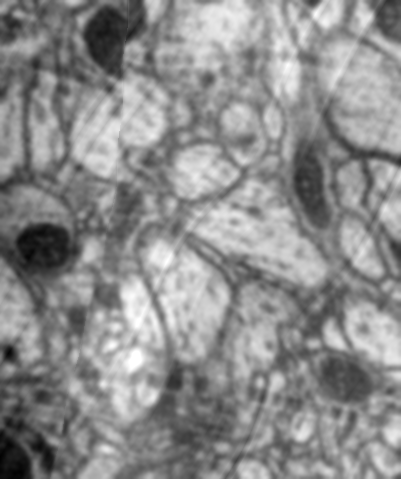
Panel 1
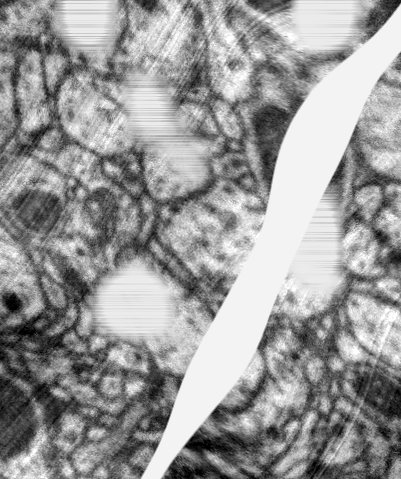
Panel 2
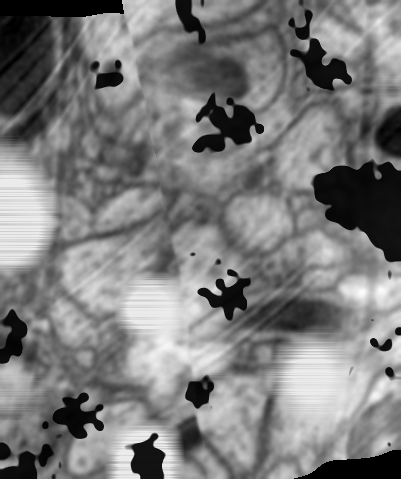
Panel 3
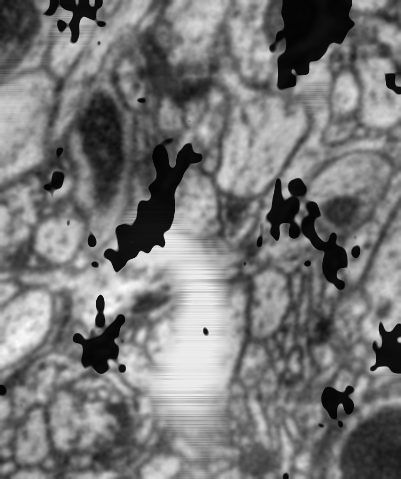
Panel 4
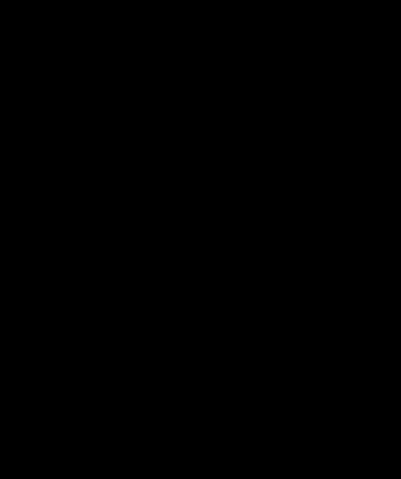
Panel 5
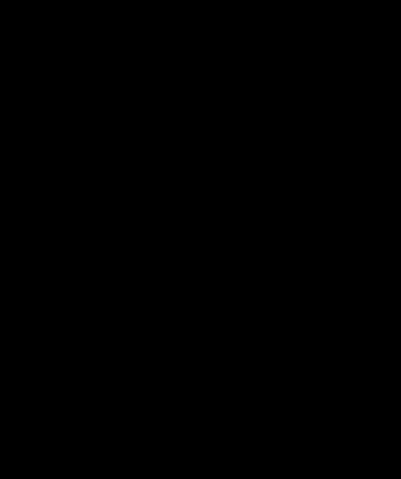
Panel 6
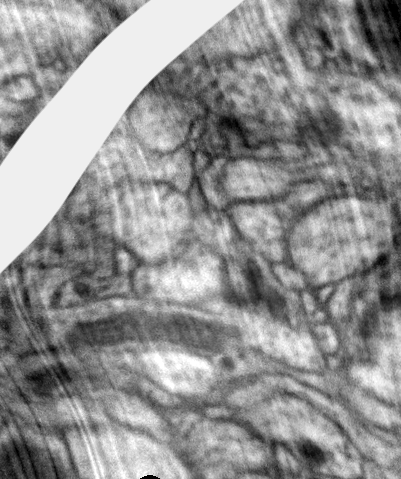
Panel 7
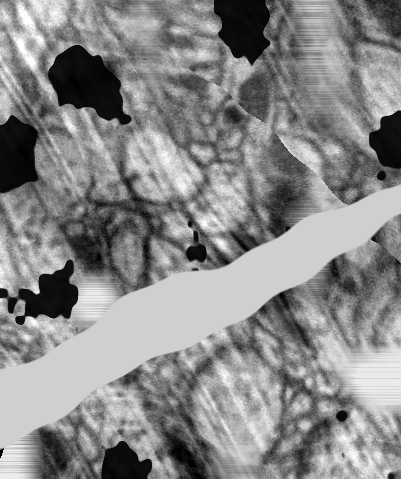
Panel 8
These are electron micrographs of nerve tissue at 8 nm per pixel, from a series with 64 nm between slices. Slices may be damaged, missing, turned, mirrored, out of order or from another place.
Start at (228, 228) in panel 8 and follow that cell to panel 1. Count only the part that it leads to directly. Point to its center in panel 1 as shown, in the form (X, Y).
(200, 171)

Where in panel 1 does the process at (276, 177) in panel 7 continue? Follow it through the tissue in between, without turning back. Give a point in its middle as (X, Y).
(138, 308)

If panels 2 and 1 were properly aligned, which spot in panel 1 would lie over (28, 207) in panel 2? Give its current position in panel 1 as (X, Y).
(33, 241)

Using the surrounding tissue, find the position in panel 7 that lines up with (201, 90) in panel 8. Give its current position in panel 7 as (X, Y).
(61, 261)

